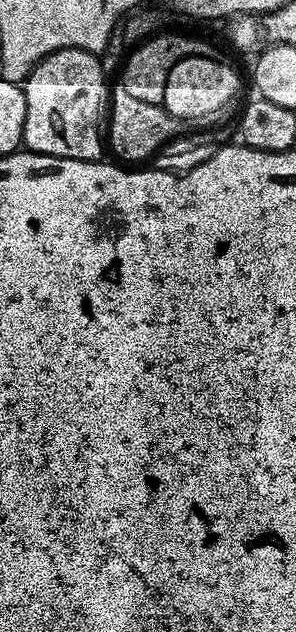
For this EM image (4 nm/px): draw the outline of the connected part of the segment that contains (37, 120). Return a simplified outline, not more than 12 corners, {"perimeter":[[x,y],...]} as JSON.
{"perimeter":[[63,48],[22,87],[23,147],[99,161],[101,57]]}

